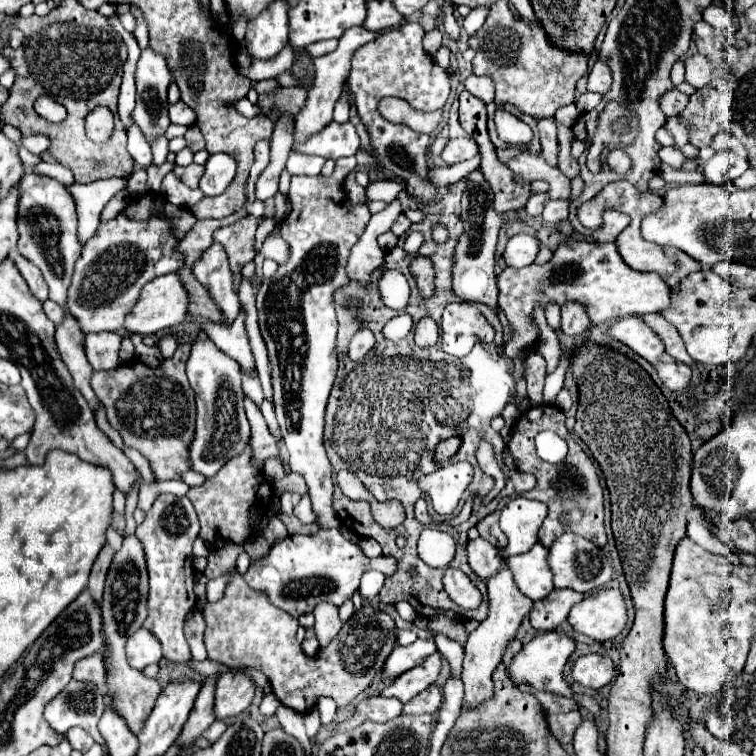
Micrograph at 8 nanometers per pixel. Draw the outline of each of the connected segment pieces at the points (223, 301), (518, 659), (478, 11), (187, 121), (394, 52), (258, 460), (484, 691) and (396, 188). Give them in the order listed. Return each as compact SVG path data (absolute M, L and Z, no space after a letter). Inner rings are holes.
M212 243L194 263L192 273L210 291L212 299L224 313L224 323L230 325L240 313L240 303L234 291L234 279L222 245Z
M562 629L540 633L540 635L536 635L530 643L526 643L526 645L522 647L522 651L514 657L514 661L512 661L512 665L510 665L510 677L512 677L514 681L518 681L518 683L528 683L528 685L532 685L532 687L536 687L536 689L544 689L544 691L560 693L560 695L564 695L564 697L572 697L572 699L578 701L582 707L586 707L586 709L594 715L596 725L600 725L600 719L598 719L600 707L598 707L596 699L592 699L592 697L588 697L588 695L584 695L584 697L572 695L572 691L568 691L566 681L560 679L560 677L562 677L562 669L564 669L568 657L574 653L574 649L576 649L574 637L570 637L570 635L568 635L566 631L562 631Z
M474 7L474 9L470 11L470 15L464 19L464 29L466 29L466 33L468 33L468 35L476 33L476 31L484 25L486 15L488 15L488 9L486 9L486 7Z
M182 99L176 101L176 103L170 103L170 105L168 105L168 111L170 111L172 123L176 123L176 125L186 125L186 127L190 127L190 125L194 125L194 121L196 121L196 113L194 113Z
M404 23L400 27L382 31L372 43L362 45L362 49L354 51L352 69L348 73L348 87L354 93L354 107L358 111L360 121L368 129L370 143L380 153L382 167L390 169L396 177L404 179L408 195L418 199L420 203L432 203L438 197L438 187L430 181L430 165L428 165L428 149L430 137L414 133L406 125L390 123L380 115L378 103L382 97L400 97L408 101L412 107L420 111L438 111L444 107L450 93L450 79L442 67L438 67L430 55L422 49L424 29L420 23Z
M246 399L246 415L248 415L250 427L252 427L250 447L252 447L253 455L251 462L260 469L268 457L280 459L279 450L276 449L276 441L270 435L270 429L266 425L260 409L250 399Z
M502 557L502 569L490 577L488 581L488 599L490 599L490 613L488 617L478 625L468 635L466 643L466 653L464 653L464 671L462 671L462 681L464 681L464 705L480 705L490 697L490 677L496 669L496 665L504 657L504 649L510 645L512 639L516 639L516 631L522 625L522 619L530 613L532 601L518 593L518 585L514 585L514 577L510 577L510 569L506 569L506 559Z
M378 179L374 183L370 183L366 187L366 203L370 201L392 201L398 197L398 193L404 191L404 185L398 181L386 181L386 179Z

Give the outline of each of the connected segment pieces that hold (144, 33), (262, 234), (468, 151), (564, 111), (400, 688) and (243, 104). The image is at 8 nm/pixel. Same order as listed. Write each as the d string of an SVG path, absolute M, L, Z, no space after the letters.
M134 5L134 19L136 19L136 29L134 29L133 36L136 37L140 49L146 49L148 47L148 23L138 5Z
M272 217L264 219L264 221L260 223L260 227L256 229L256 241L254 241L256 253L260 253L260 249L262 249L262 243L264 243L264 241L266 241L266 237L272 233L272 229L274 229L274 219L272 219Z
M458 137L458 139L450 139L446 149L442 151L442 159L448 163L448 165L454 165L458 161L464 161L464 159L472 159L474 155L478 155L480 149L478 149L478 143L472 139L472 137Z
M572 103L572 105L564 105L564 107L560 107L560 109L558 109L558 113L554 115L554 119L556 119L558 123L564 123L564 125L572 127L572 125L576 123L578 115L580 115L580 111L578 111L578 109L576 109L576 105Z
M434 653L422 665L402 673L402 677L396 677L394 683L382 691L382 695L396 697L402 703L408 703L412 697L422 693L422 689L428 689L430 685L434 685L440 671L442 671L442 655Z
M240 99L240 101L236 103L236 109L238 109L242 115L246 115L246 117L256 117L256 115L262 113L262 109L256 109L256 103L250 103L248 99Z

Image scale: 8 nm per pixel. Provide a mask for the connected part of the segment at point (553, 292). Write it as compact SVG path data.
M566 241L562 243L552 259L546 265L528 265L522 269L506 267L498 279L498 305L506 313L512 337L506 343L506 355L520 355L522 359L528 355L532 345L538 341L538 327L528 323L528 315L532 315L534 303L540 301L544 305L556 301L562 305L564 301L578 301L586 305L592 325L608 323L626 315L646 315L660 313L670 305L670 287L662 283L658 273L642 273L630 269L614 243L592 243L592 241Z

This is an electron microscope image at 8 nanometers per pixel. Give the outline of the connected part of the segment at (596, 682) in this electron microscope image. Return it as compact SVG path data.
M590 653L580 657L572 667L572 677L584 687L602 689L604 685L612 683L614 679L614 663L606 655Z

